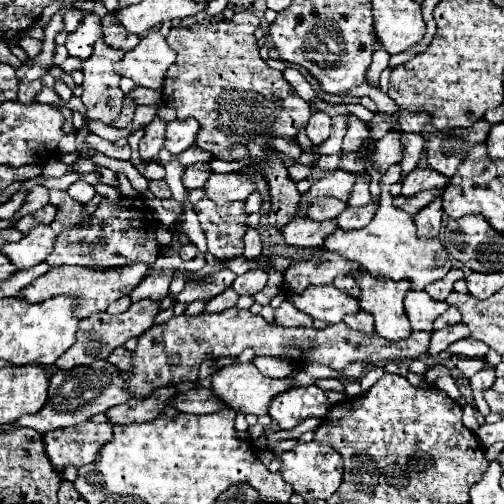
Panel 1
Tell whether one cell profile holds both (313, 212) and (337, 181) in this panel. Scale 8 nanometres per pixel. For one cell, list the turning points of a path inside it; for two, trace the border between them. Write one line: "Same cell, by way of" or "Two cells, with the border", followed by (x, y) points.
Two cells, with the border (308, 217), (308, 208), (311, 205), (313, 205), (315, 201), (318, 201), (320, 198), (333, 197), (333, 199), (338, 199), (347, 202)

